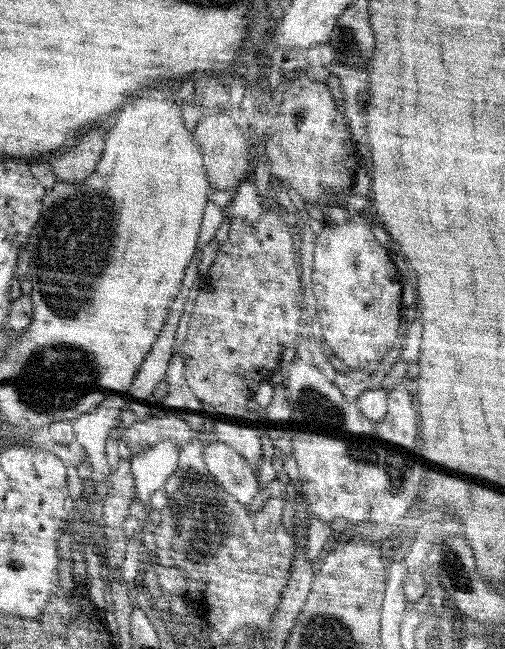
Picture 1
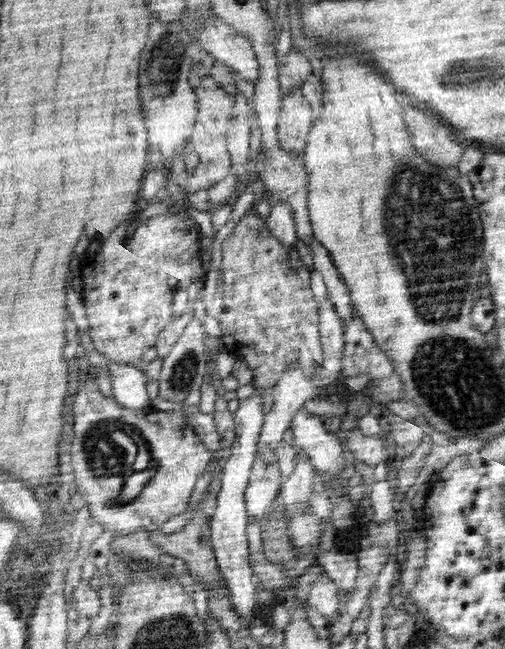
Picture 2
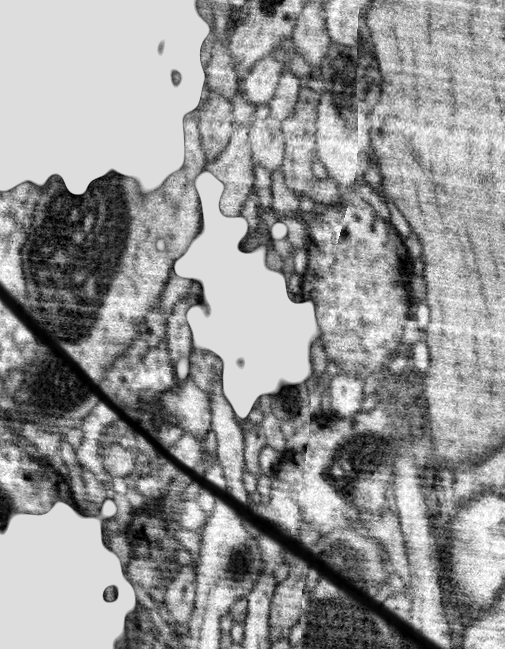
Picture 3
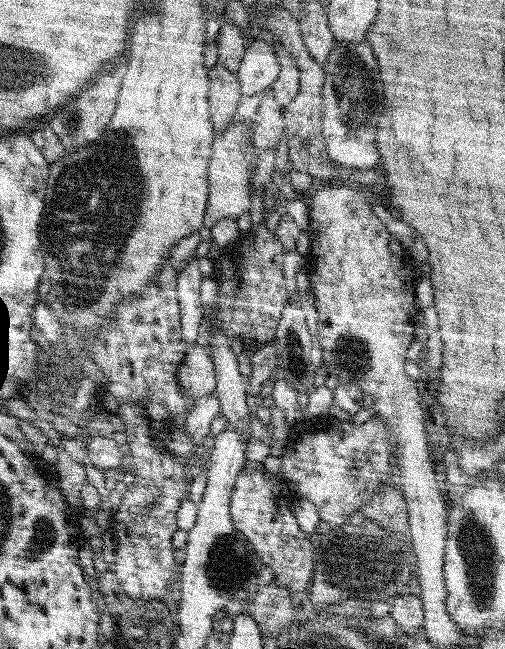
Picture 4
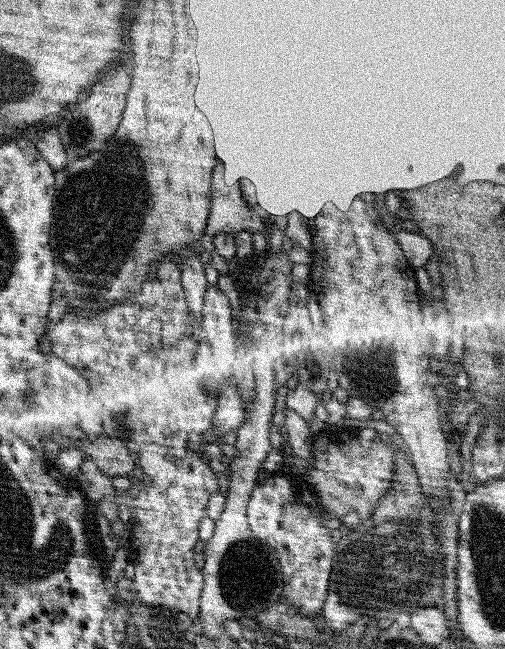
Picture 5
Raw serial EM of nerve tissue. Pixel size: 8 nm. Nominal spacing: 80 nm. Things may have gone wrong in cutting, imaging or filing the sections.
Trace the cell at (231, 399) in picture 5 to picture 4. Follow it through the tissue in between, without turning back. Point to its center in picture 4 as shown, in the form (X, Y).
(198, 422)

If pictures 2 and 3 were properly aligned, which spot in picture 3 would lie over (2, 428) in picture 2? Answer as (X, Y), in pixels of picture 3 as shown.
(484, 428)

